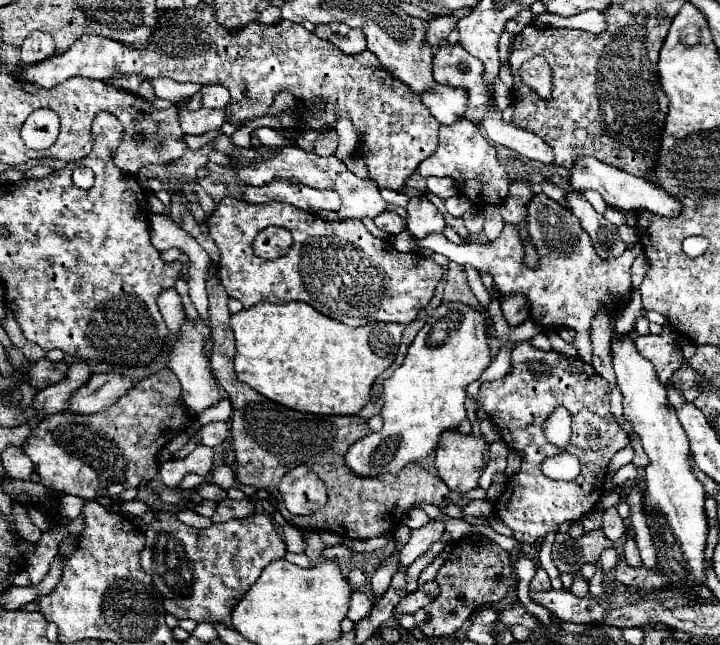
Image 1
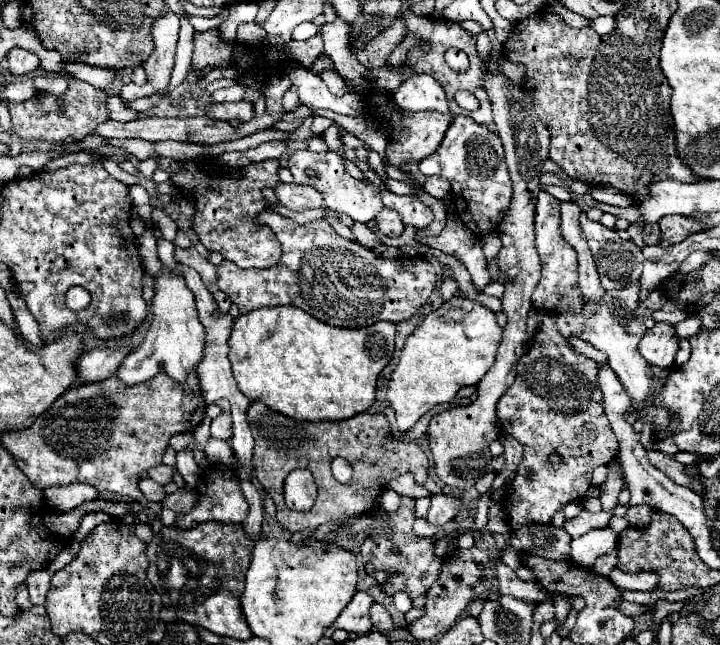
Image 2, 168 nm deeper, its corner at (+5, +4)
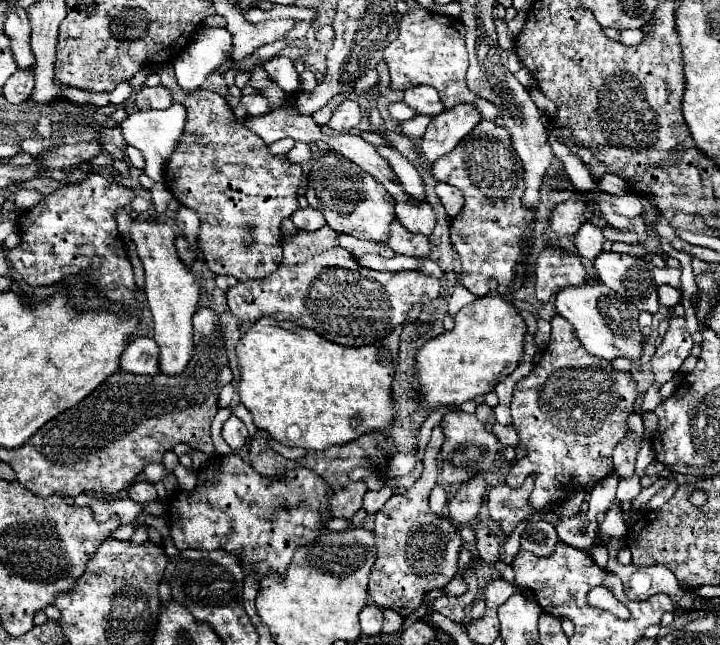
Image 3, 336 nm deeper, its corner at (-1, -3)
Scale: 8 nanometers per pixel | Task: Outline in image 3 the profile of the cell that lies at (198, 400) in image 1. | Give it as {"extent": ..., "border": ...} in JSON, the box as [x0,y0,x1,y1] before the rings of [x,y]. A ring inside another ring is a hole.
{"extent":[130,222,200,374],"border":[[[134,222],[130,228],[130,236],[136,244],[146,272],[146,298],[154,318],[154,340],[160,348],[160,374],[182,374],[194,352],[192,316],[200,300],[200,280],[178,258],[174,248],[176,234],[172,232],[172,228],[154,222]]]}

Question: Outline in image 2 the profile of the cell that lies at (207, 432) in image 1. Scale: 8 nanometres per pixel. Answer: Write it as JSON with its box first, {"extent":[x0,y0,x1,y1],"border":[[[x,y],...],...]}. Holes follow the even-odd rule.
{"extent":[212,413,232,441],"border":[[[222,413],[212,421],[212,437],[224,441],[232,437],[232,417],[228,413]]]}

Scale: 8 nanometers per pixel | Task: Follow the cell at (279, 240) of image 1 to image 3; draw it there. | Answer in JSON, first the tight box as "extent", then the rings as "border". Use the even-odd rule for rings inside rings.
{"extent":[158,64,302,280],"border":[[[162,64],[158,68],[158,74],[162,78],[162,84],[172,92],[174,102],[184,104],[188,112],[184,136],[164,168],[164,184],[180,204],[196,210],[196,214],[200,216],[202,226],[198,244],[204,252],[204,260],[214,274],[230,274],[236,280],[266,278],[282,262],[280,222],[299,208],[296,196],[300,188],[302,168],[298,164],[290,164],[284,156],[268,154],[262,138],[248,130],[242,120],[234,118],[232,108],[226,104],[224,96],[202,88],[194,90],[192,94],[184,94],[176,84],[172,64]]]}

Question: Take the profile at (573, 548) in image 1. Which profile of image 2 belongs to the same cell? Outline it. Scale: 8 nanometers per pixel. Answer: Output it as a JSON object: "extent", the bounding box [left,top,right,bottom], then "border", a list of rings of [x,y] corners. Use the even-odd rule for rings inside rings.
{"extent":[510,525,570,559],"border":[[[530,525],[512,531],[510,545],[518,551],[534,553],[546,559],[568,559],[570,557],[570,535],[554,525]]]}

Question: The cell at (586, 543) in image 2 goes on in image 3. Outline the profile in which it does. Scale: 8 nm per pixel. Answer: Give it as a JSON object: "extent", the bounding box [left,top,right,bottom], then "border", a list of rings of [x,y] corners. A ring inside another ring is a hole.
{"extent":[598,500,626,540],"border":[[[614,500],[614,504],[610,506],[610,510],[606,512],[606,518],[604,522],[598,526],[598,530],[608,536],[608,538],[618,538],[622,540],[626,536],[626,524],[622,520],[622,508],[620,508],[620,502]]]}

